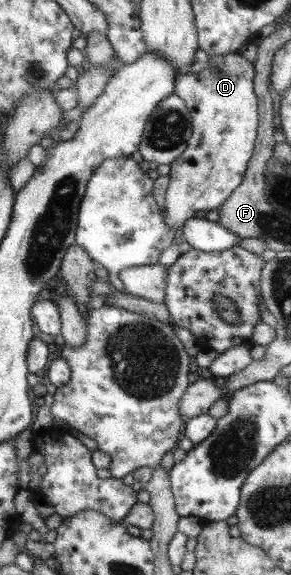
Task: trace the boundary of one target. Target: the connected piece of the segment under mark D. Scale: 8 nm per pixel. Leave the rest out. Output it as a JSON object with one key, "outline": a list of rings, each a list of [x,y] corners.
{"outline":[[[238,53],[209,57],[206,67],[198,72],[180,72],[174,79],[173,93],[184,101],[190,112],[192,132],[187,144],[169,166],[169,183],[165,193],[163,221],[170,232],[182,228],[184,221],[192,218],[200,210],[214,210],[230,196],[240,184],[248,160],[252,157],[257,135],[257,100],[253,91],[252,64]]]}

